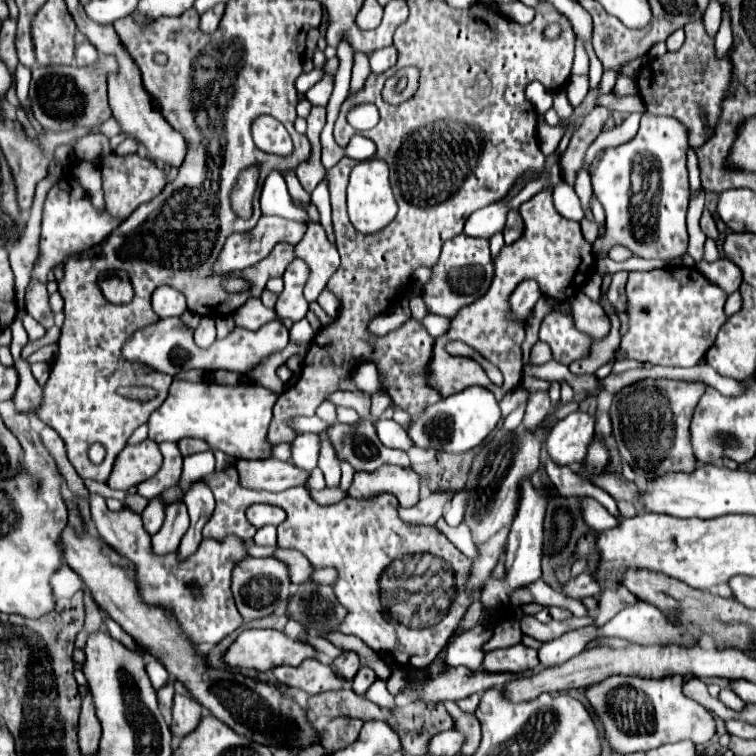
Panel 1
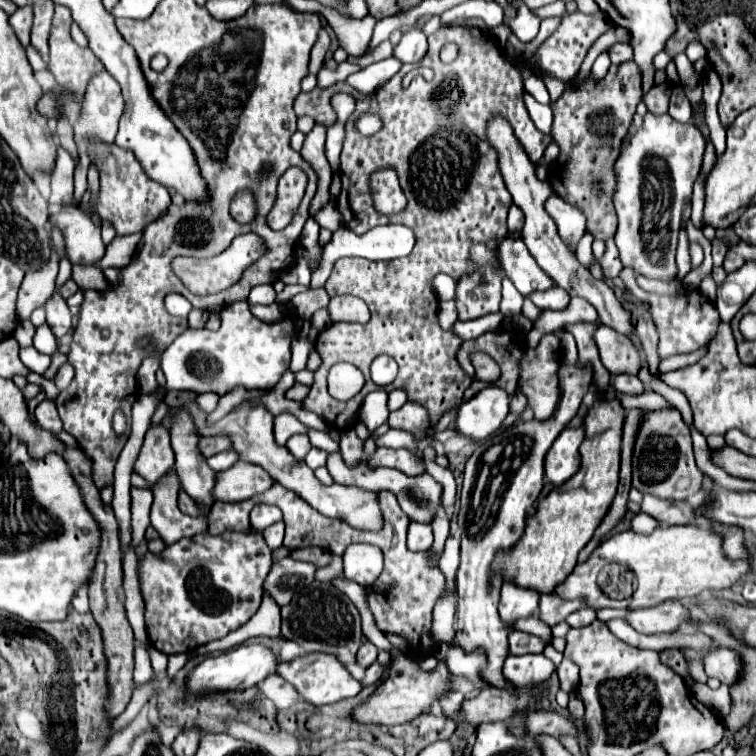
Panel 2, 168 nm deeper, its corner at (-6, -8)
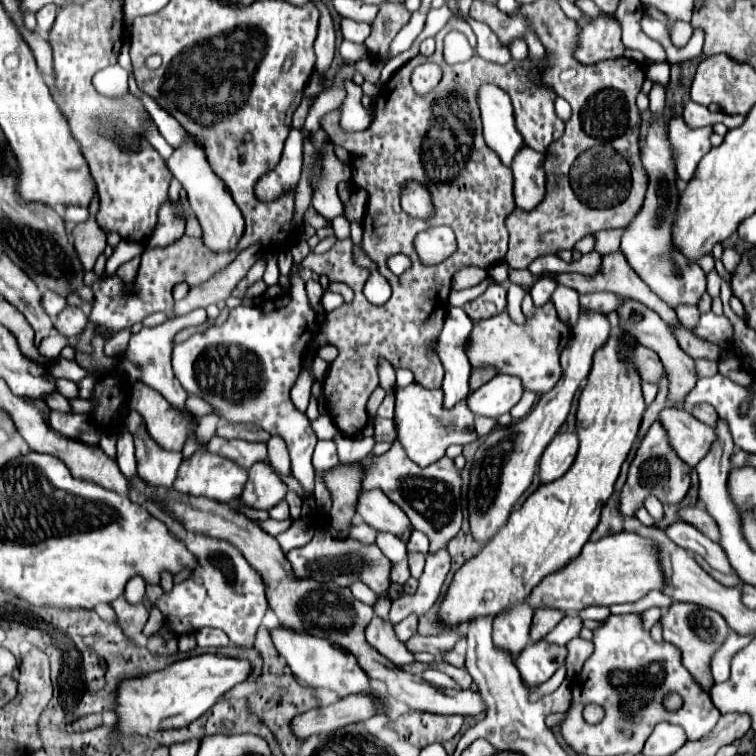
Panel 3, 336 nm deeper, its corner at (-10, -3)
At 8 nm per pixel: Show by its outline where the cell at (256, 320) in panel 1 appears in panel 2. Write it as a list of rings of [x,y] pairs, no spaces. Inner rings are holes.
[[[272,284],[256,286],[256,288],[252,288],[252,292],[248,296],[250,304],[272,304],[274,300],[276,300],[276,292],[274,292]]]

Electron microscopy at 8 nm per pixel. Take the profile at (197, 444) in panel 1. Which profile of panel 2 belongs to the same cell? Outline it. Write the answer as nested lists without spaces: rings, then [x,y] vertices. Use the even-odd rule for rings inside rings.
[[[204,436],[200,440],[200,446],[198,448],[208,458],[208,456],[214,456],[216,452],[228,450],[230,448],[230,440],[228,440],[228,436]]]

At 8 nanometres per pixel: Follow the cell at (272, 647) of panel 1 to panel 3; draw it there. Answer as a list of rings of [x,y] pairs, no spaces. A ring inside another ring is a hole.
[[[204,653],[176,661],[164,671],[142,675],[138,679],[126,679],[118,687],[118,729],[126,735],[148,735],[160,729],[186,727],[206,713],[226,691],[246,681],[250,673],[250,659]]]

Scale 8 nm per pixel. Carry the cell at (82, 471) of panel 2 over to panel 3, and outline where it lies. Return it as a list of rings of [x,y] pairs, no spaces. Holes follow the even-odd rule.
[[[124,597],[116,599],[110,603],[114,613],[116,613],[116,621],[120,625],[120,629],[124,631],[124,635],[128,639],[134,641],[134,635],[140,635],[144,625],[146,625],[146,619],[149,618],[149,611],[146,611],[144,605],[132,605],[128,603]]]

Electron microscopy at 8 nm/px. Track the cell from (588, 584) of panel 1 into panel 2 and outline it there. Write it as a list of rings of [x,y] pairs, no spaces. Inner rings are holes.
[[[544,594],[544,596],[540,596],[540,614],[538,614],[538,618],[552,628],[558,622],[562,622],[568,614],[576,612],[582,606],[584,606],[582,600],[566,602],[566,600],[560,600],[556,594]]]

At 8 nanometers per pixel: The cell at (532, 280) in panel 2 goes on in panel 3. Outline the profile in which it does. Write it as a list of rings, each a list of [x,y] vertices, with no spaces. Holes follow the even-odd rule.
[[[616,251],[616,253],[610,253],[610,255],[604,255],[602,257],[602,273],[598,273],[598,275],[594,275],[594,277],[586,277],[586,275],[580,275],[580,273],[542,273],[538,279],[542,279],[542,277],[550,277],[550,279],[554,279],[558,285],[566,285],[566,287],[572,287],[572,289],[576,289],[578,293],[590,293],[590,291],[610,291],[610,293],[616,293],[616,295],[624,295],[624,297],[630,297],[630,299],[636,299],[636,301],[640,301],[640,303],[644,303],[646,307],[650,307],[650,309],[654,309],[668,325],[674,325],[674,323],[678,323],[678,319],[676,319],[676,313],[674,313],[674,309],[672,307],[668,307],[668,303],[664,303],[634,271],[632,271],[632,267],[628,265],[628,261],[624,259],[624,255],[620,253],[620,251]]]

